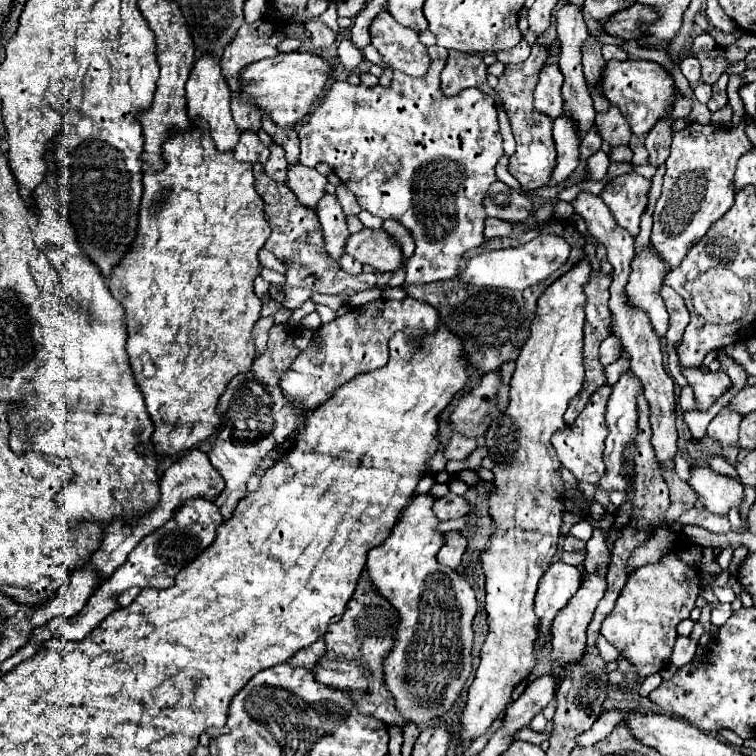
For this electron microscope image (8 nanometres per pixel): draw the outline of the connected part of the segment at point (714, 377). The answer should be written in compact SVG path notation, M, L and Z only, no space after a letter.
M686 367L684 377L688 379L690 387L694 389L696 395L696 409L698 411L706 411L710 409L710 405L730 387L730 379L726 373L704 373L700 367Z

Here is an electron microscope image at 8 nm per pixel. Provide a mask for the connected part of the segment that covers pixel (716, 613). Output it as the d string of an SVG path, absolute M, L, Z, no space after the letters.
M721 603L711 613L711 623L721 627L732 615L733 610L731 604Z

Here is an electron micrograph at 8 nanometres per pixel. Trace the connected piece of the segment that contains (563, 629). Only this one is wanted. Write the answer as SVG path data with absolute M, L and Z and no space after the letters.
M588 573L588 577L582 581L578 593L568 601L568 605L564 607L564 611L560 611L560 615L556 615L556 623L552 623L552 659L554 659L554 667L552 667L552 675L562 679L564 677L564 663L570 663L572 659L580 659L580 651L584 651L584 639L586 639L586 627L594 615L594 609L598 605L598 601L604 597L608 589L608 581L598 575L598 573Z

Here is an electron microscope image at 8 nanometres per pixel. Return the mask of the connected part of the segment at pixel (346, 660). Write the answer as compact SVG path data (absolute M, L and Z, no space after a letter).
M364 571L360 577L360 583L356 587L356 593L348 601L348 607L338 623L332 623L324 635L326 639L326 653L324 657L314 665L316 681L340 689L350 689L356 707L360 707L360 713L372 715L386 725L398 725L404 727L408 719L402 717L402 713L396 707L394 697L386 689L382 665L384 659L390 655L392 645L396 641L398 631L398 615L396 609L390 605L386 597L382 597L376 587L372 585L368 573Z

